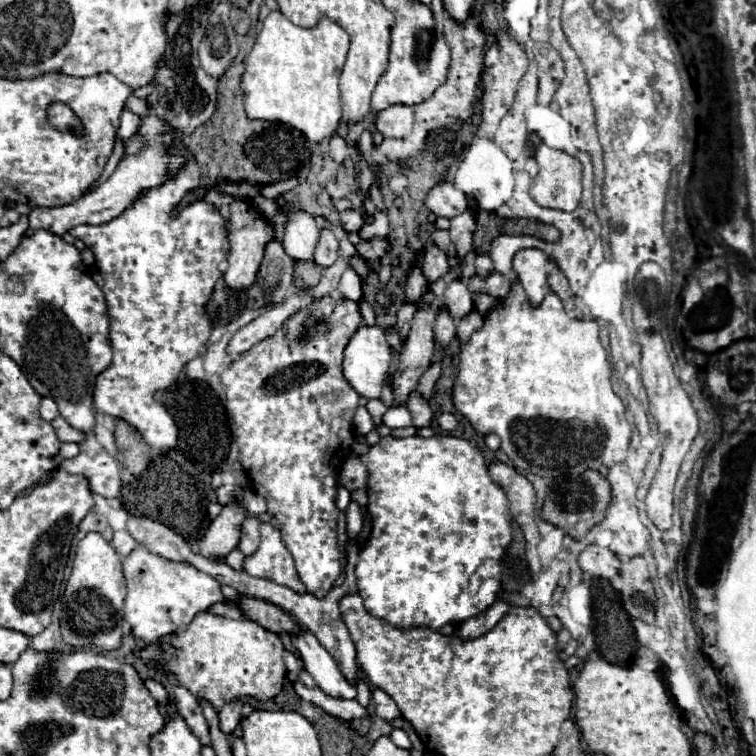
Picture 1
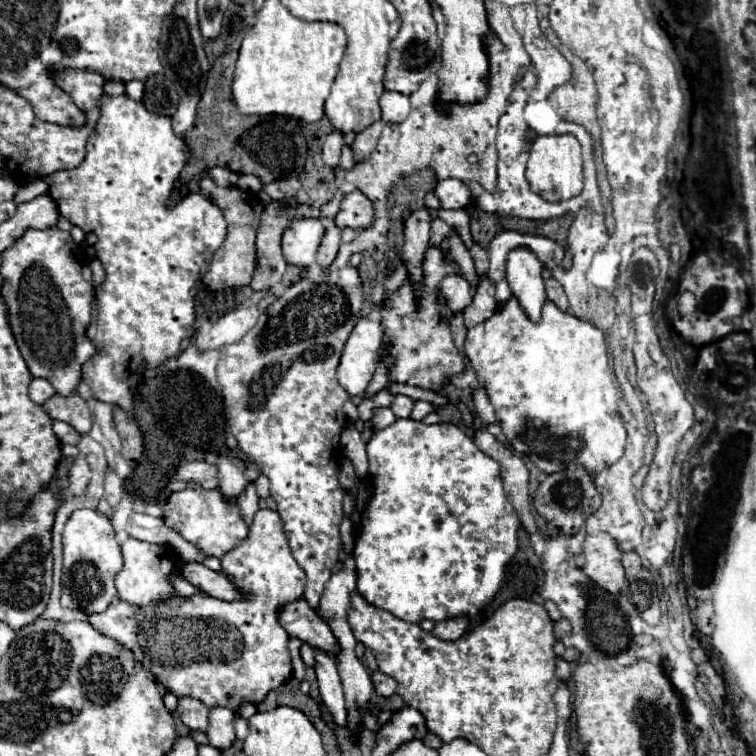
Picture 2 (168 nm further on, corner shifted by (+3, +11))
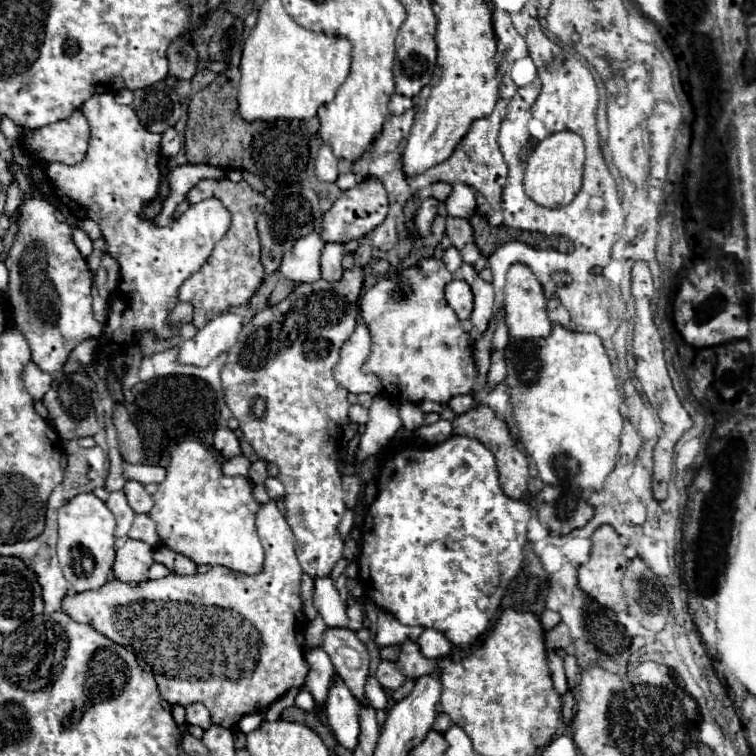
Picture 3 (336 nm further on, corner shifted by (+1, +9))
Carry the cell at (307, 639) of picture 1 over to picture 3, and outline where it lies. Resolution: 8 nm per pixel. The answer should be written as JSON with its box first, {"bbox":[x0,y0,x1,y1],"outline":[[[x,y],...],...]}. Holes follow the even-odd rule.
{"bbox":[326,675,360,751],"outline":[[[334,675],[328,689],[328,699],[326,699],[328,725],[336,735],[338,743],[350,751],[352,747],[356,747],[356,739],[360,733],[360,727],[356,723],[358,707],[360,703],[352,695],[352,691],[344,685],[344,681],[338,675]]]}

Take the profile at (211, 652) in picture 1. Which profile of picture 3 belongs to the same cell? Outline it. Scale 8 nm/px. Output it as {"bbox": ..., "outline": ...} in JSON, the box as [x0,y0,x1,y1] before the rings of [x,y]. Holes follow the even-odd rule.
{"bbox":[62,501,308,727],"outline":[[[274,501],[260,507],[256,529],[264,547],[264,567],[256,575],[216,565],[204,575],[172,573],[156,581],[138,583],[136,587],[112,579],[100,591],[66,595],[62,611],[74,621],[94,627],[110,641],[132,647],[138,665],[154,675],[162,699],[170,705],[178,703],[186,707],[188,703],[202,703],[208,707],[214,723],[234,727],[244,715],[262,713],[276,699],[284,697],[286,691],[300,687],[308,673],[304,661],[304,631],[308,621],[302,613],[300,599],[304,571],[294,553],[294,533]]]}

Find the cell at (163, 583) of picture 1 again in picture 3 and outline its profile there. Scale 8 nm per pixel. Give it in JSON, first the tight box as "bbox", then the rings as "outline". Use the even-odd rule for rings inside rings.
{"bbox":[114,539,154,585],"outline":[[[128,539],[126,545],[122,545],[116,551],[116,561],[114,561],[114,577],[136,585],[148,579],[148,569],[152,567],[154,557],[152,557],[152,547],[148,547],[144,541]]]}

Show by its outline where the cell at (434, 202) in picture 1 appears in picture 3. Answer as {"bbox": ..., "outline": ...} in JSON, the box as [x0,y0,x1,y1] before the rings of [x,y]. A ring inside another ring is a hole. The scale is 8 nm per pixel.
{"bbox":[446,183,476,217],"outline":[[[454,183],[452,193],[446,199],[446,209],[452,217],[470,217],[476,211],[474,189],[464,183]]]}

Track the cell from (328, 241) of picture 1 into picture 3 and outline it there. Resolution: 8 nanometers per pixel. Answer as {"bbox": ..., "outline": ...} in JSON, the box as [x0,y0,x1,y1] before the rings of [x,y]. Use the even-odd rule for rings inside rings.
{"bbox":[322,243,344,281],"outline":[[[326,243],[322,251],[322,279],[336,281],[342,277],[342,257],[344,257],[344,245],[342,243]]]}

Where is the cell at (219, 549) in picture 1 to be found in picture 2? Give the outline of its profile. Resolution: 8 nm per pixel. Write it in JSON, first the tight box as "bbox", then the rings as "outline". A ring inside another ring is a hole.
{"bbox":[218,455,260,499],"outline":[[[220,455],[218,457],[218,479],[220,479],[220,491],[232,499],[238,497],[244,487],[252,481],[256,481],[260,477],[260,469],[254,463],[246,463],[238,457],[228,457],[228,455]]]}

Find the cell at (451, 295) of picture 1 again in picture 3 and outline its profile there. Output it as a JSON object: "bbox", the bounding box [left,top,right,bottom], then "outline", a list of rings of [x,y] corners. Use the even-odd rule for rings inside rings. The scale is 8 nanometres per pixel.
{"bbox":[444,279,474,319],"outline":[[[454,279],[452,283],[446,285],[444,295],[446,295],[448,305],[456,311],[458,319],[468,319],[470,317],[472,307],[474,307],[474,299],[472,299],[472,289],[468,287],[466,281]]]}

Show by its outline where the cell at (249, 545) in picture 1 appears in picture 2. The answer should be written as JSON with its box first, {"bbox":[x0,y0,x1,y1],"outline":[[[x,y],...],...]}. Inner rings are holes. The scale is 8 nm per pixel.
{"bbox":[238,483,258,525],"outline":[[[254,483],[246,485],[246,489],[240,493],[240,497],[238,497],[238,505],[240,505],[240,511],[242,511],[244,521],[250,525],[252,519],[254,519],[254,513],[258,511],[258,495],[256,495],[256,487],[254,487]]]}

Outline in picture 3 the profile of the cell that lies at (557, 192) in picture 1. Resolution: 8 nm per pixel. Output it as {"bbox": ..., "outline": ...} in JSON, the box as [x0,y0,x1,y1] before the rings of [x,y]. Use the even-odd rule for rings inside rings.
{"bbox":[524,131,584,207],"outline":[[[572,131],[552,133],[532,151],[526,175],[524,191],[526,195],[542,207],[562,207],[568,205],[582,187],[582,167],[584,167],[584,141]]]}

